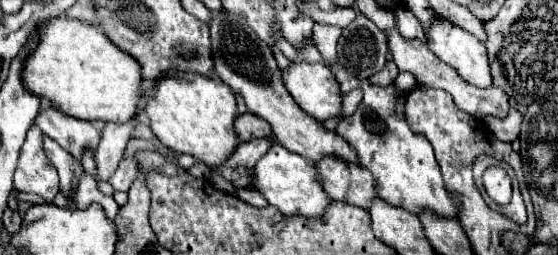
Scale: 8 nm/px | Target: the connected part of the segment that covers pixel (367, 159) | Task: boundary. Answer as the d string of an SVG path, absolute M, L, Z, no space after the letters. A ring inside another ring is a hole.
M340 64L332 68L342 92L350 92L352 88L364 90L364 100L360 102L358 110L352 116L346 116L336 132L358 150L360 164L368 168L378 180L378 194L400 208L406 208L412 214L420 214L422 210L430 210L442 218L456 218L456 200L448 196L446 184L440 174L440 166L434 158L434 150L424 134L414 132L408 126L404 116L404 102L406 92L398 90L396 86L374 86L368 80L358 80L346 72Z

